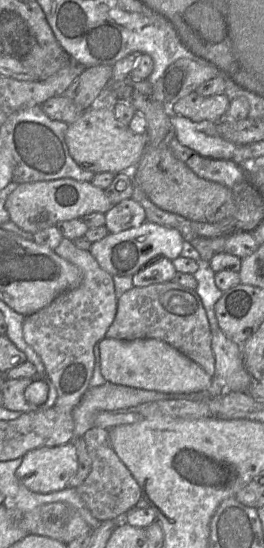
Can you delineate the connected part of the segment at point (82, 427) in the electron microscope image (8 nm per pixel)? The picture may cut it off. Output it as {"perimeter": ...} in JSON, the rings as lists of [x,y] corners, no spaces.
{"perimeter":[[[107,382],[101,386],[91,387],[74,408],[74,438],[82,437],[88,430],[96,427],[95,419],[100,412],[128,409],[169,399],[208,401],[212,398],[208,394],[161,393]]]}

